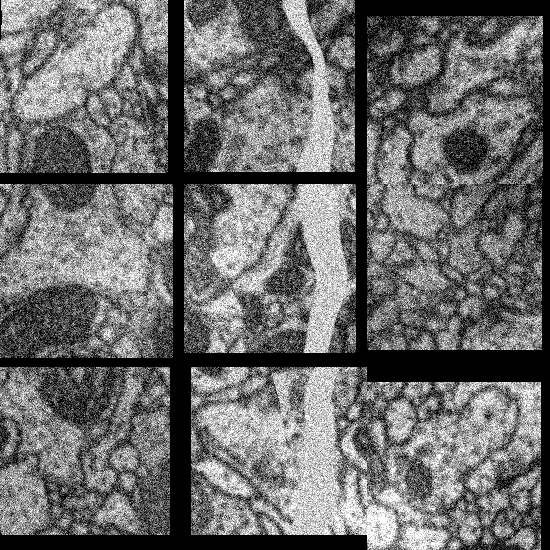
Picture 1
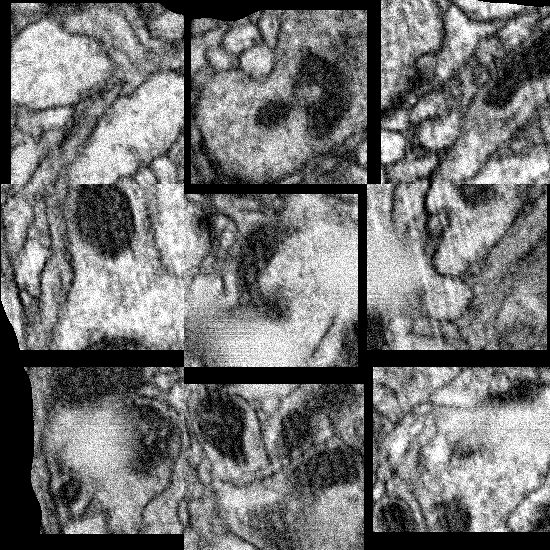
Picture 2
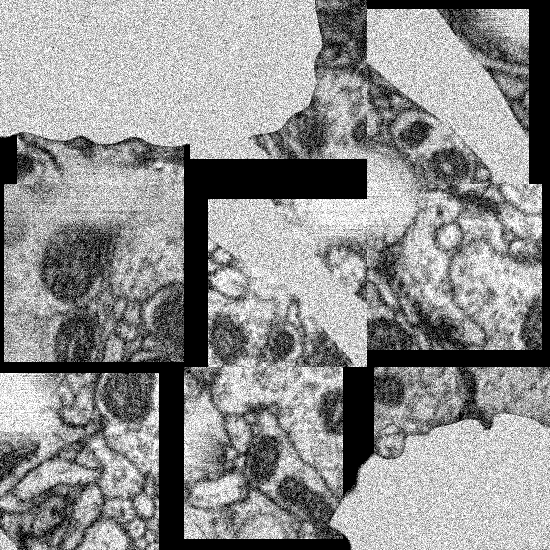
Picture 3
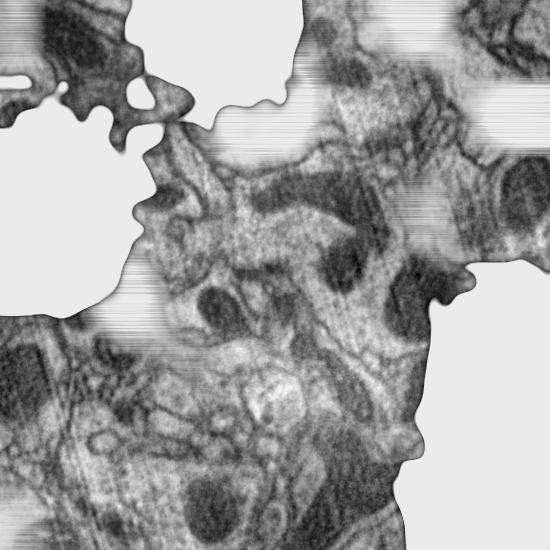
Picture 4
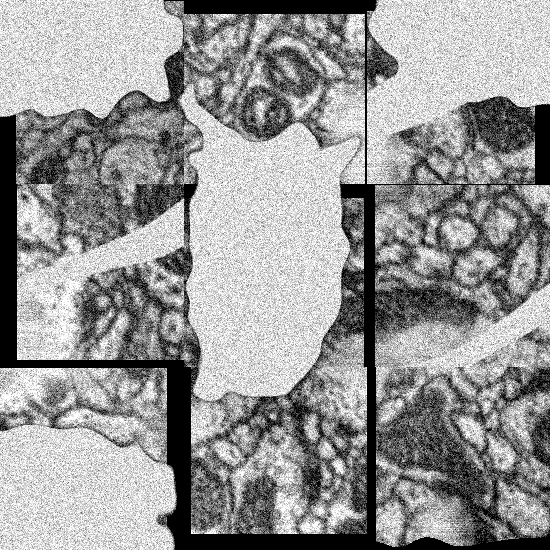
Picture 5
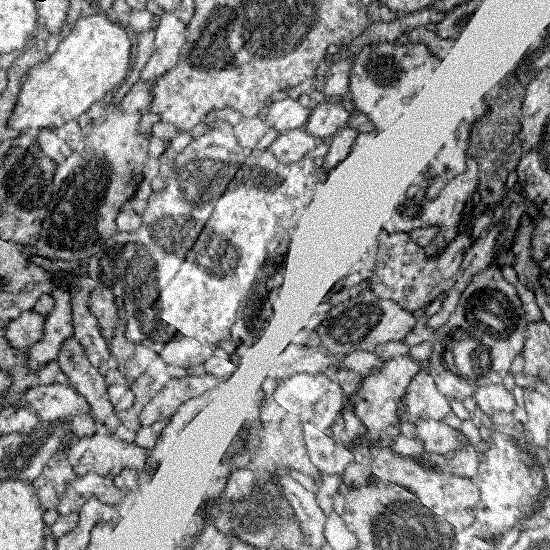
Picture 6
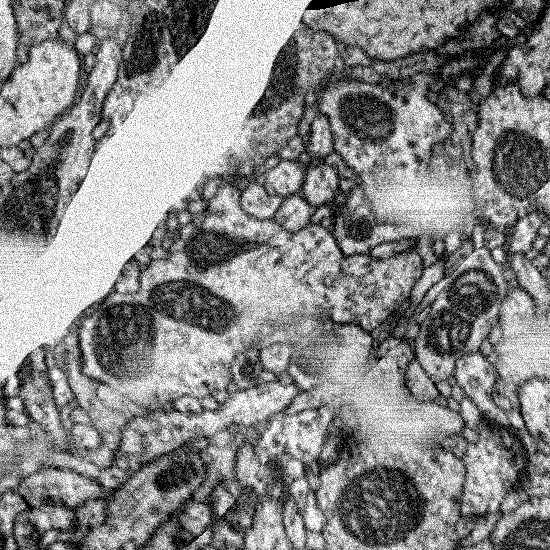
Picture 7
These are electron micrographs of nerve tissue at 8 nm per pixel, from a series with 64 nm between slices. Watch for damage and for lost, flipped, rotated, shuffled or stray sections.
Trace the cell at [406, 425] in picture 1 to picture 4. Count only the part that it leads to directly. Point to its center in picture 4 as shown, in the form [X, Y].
[217, 448]

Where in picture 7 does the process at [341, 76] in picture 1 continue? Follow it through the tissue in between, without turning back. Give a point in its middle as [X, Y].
[255, 202]

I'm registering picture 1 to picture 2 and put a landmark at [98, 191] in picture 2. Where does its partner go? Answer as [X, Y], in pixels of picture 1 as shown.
[59, 138]

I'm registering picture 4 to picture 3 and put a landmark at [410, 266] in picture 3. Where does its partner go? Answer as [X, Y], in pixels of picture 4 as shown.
[68, 473]

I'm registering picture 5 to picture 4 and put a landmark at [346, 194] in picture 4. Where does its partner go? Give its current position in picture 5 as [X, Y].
[381, 315]

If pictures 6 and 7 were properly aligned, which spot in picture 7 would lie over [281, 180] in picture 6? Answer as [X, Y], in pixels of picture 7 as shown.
[291, 248]

